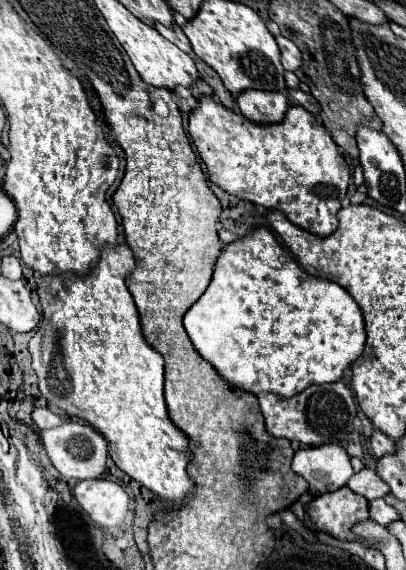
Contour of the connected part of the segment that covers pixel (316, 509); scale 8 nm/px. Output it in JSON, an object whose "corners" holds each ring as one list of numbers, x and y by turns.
{"corners":[[343,487,331,493,317,495,309,503,307,513,317,529,327,531,337,539,355,541,359,537,351,533,351,525,369,517,369,501]]}

